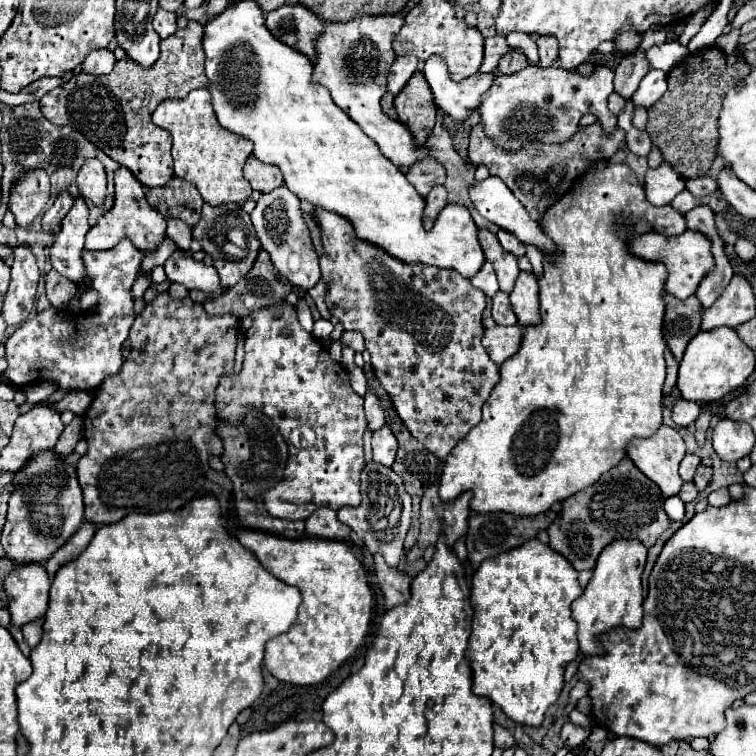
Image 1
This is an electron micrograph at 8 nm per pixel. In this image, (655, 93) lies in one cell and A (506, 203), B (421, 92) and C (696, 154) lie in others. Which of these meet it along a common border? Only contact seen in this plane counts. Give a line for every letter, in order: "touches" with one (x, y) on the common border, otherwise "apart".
A: apart
B: apart
C: touches (663, 93)

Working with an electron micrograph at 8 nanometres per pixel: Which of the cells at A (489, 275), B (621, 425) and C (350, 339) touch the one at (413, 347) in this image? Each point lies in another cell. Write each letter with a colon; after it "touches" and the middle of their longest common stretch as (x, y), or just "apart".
A: touches (478, 288)
B: touches (481, 414)
C: touches (359, 332)

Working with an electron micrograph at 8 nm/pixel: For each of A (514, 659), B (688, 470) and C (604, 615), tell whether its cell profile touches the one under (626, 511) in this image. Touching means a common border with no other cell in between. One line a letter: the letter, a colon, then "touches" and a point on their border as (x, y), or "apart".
A: touches (563, 556)
B: apart
C: touches (617, 540)

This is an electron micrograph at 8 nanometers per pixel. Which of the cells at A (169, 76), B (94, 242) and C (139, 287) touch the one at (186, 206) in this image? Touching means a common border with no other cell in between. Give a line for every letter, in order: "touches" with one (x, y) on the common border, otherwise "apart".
A: touches (159, 185)
B: touches (151, 205)
C: apart

